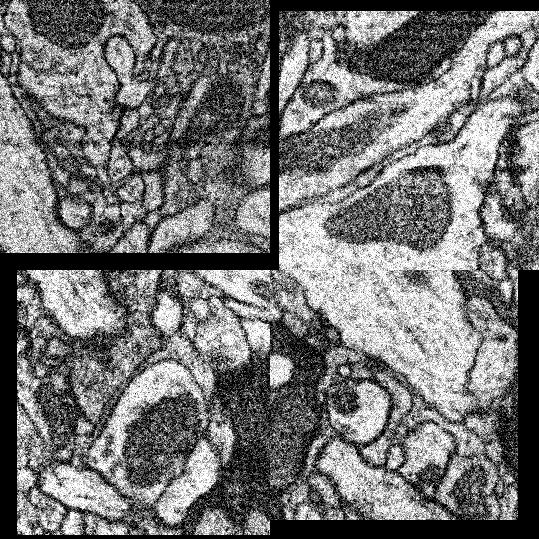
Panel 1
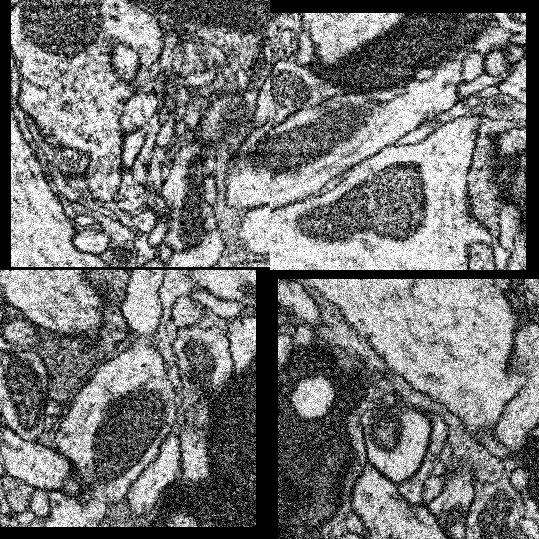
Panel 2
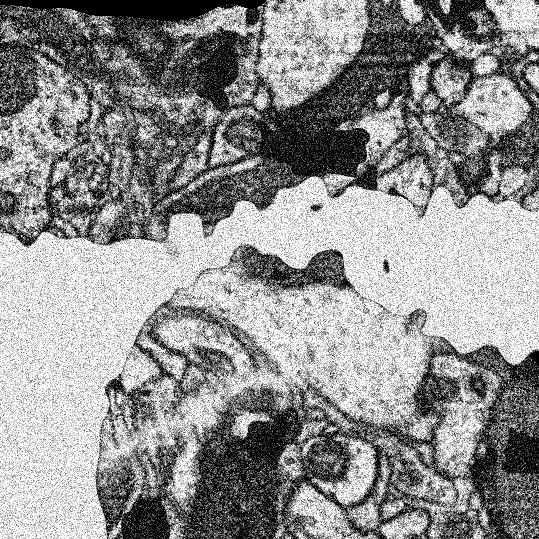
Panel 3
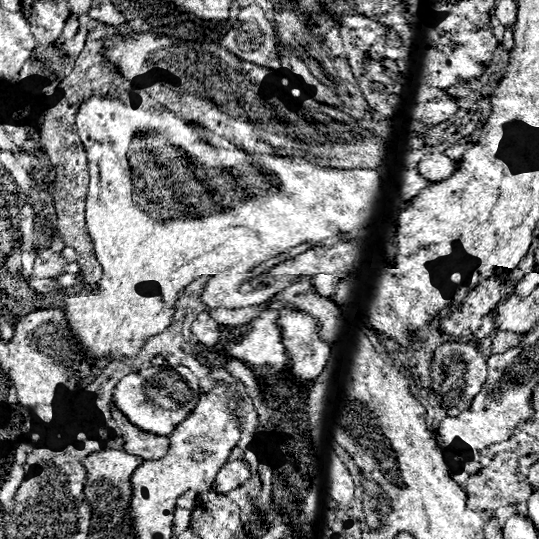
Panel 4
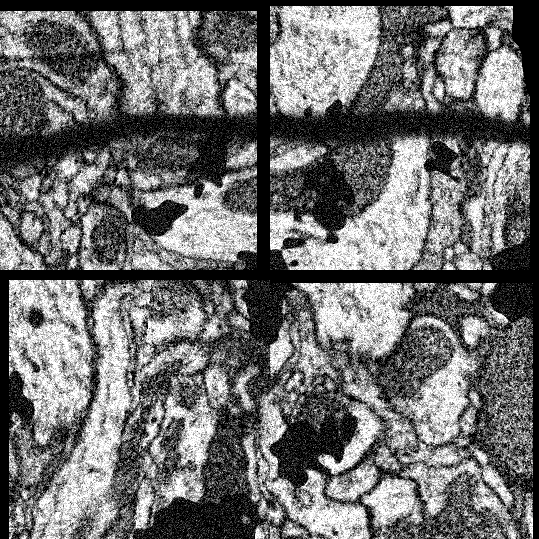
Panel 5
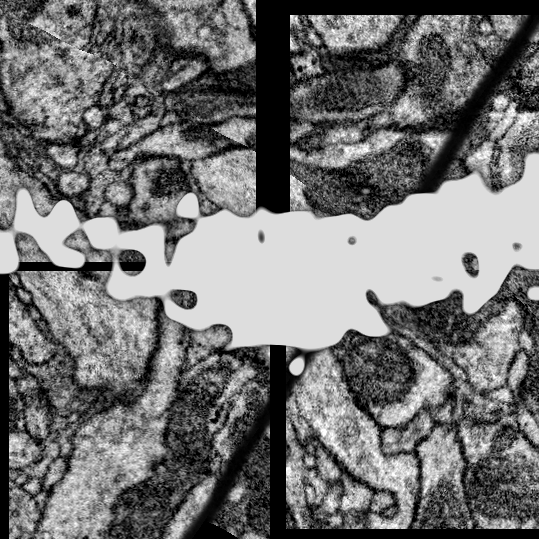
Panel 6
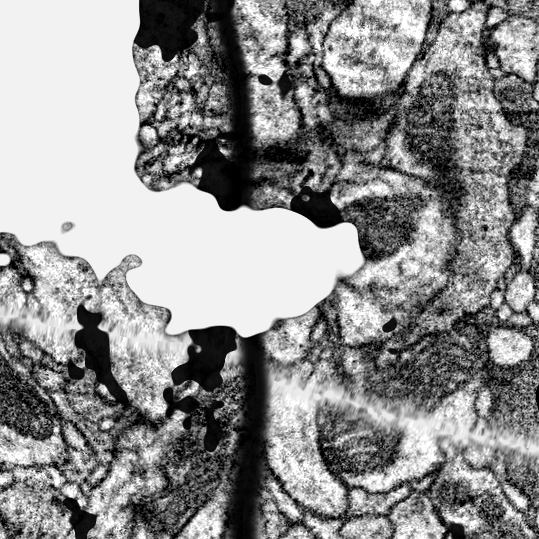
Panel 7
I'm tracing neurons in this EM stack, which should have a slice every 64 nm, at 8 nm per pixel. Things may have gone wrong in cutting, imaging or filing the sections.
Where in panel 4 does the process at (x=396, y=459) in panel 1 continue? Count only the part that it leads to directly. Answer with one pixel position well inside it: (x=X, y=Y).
(x=48, y=518)

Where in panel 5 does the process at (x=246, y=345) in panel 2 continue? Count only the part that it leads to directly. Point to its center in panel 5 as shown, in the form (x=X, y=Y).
(x=220, y=392)

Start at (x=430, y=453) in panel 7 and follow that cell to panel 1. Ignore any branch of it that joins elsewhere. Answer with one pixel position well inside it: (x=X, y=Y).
(x=359, y=410)

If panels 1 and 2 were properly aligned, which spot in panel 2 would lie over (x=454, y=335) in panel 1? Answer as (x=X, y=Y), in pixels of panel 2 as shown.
(x=509, y=365)

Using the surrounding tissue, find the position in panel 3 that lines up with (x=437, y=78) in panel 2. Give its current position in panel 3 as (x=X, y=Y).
(x=390, y=103)

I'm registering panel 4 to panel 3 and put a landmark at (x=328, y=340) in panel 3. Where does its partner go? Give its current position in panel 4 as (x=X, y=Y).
(x=172, y=268)

